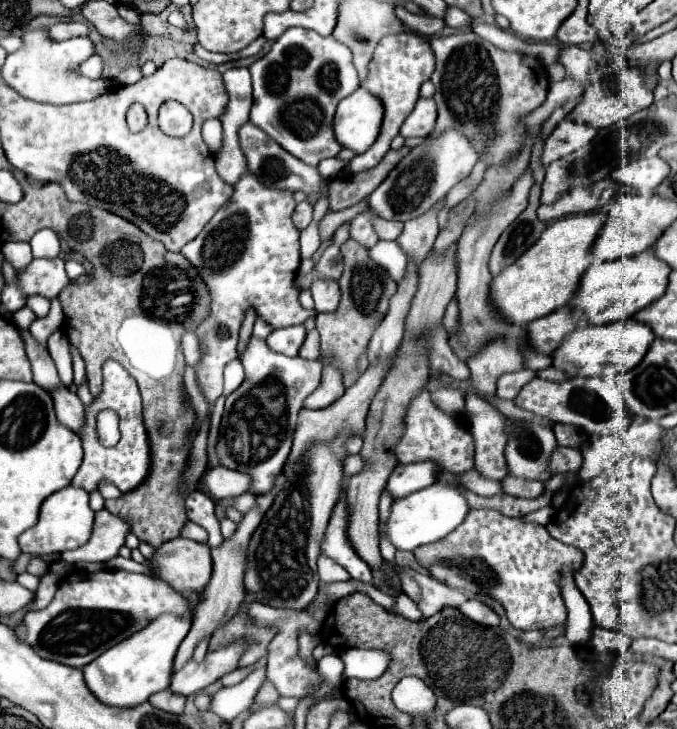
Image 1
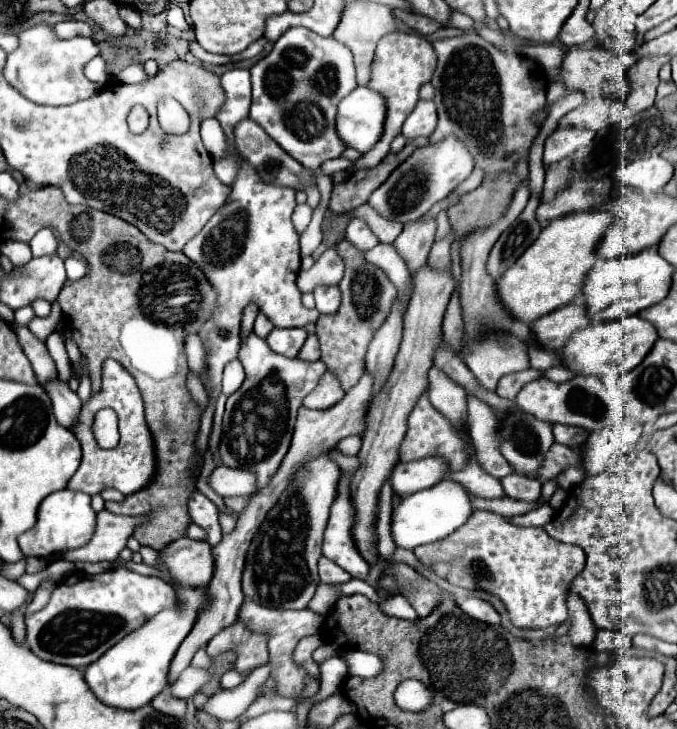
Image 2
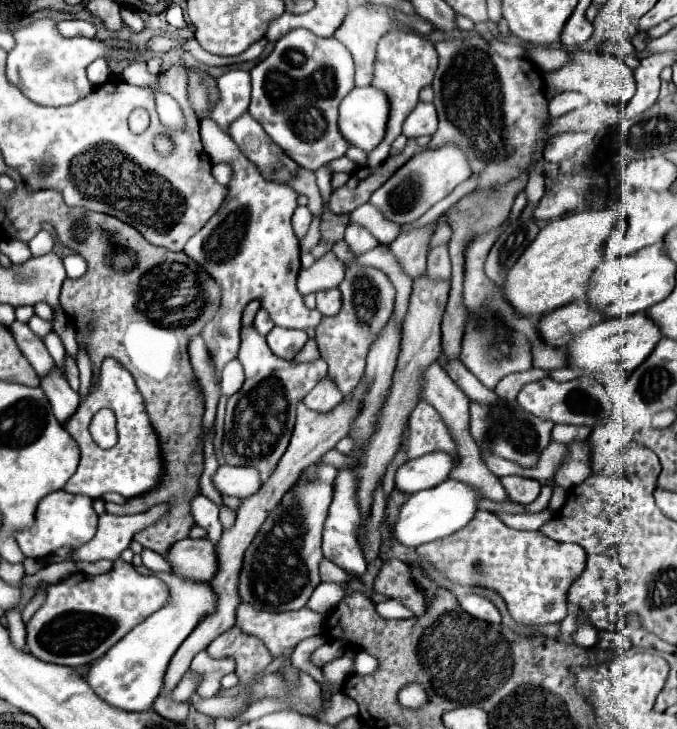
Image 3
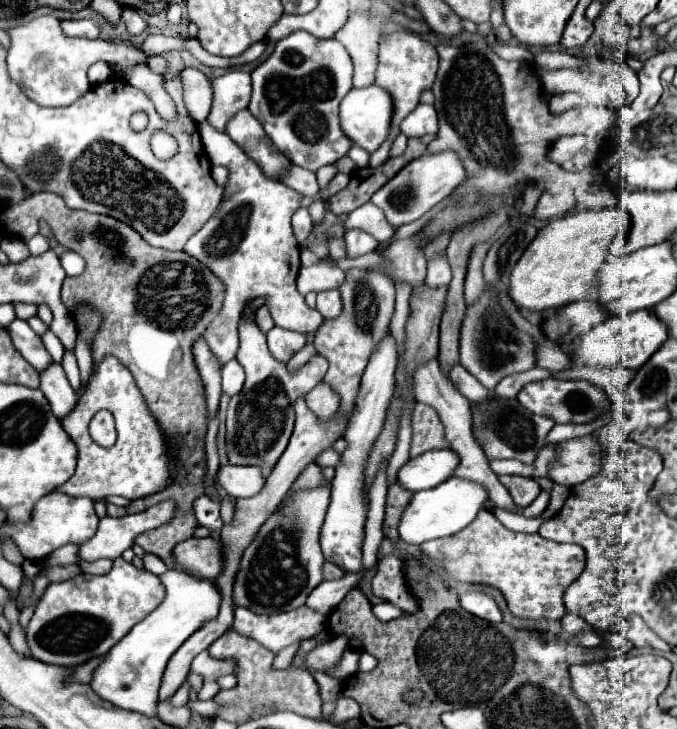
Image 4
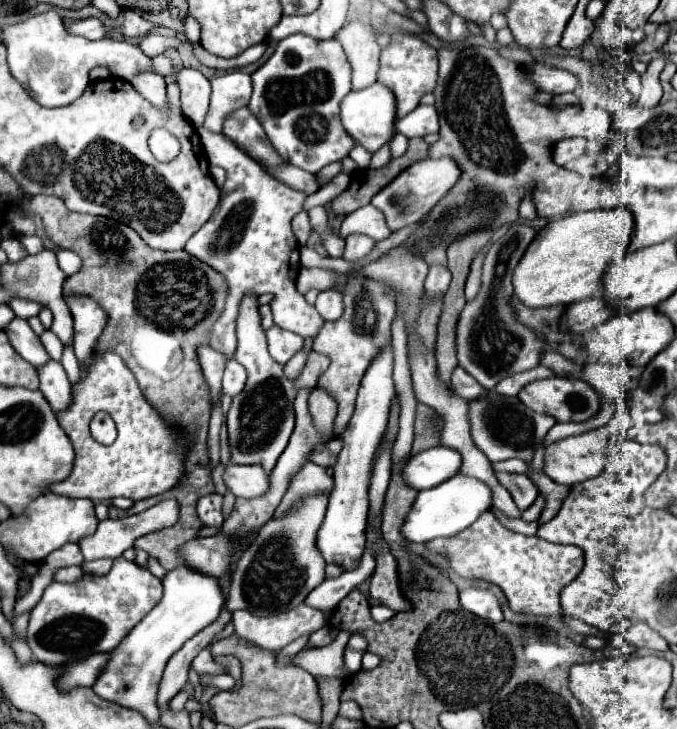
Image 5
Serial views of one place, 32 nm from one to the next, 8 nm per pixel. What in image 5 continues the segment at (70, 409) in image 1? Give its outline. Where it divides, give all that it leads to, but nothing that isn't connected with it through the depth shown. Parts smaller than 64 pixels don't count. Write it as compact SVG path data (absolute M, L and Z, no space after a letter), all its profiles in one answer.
M48 360L44 366L36 368L36 372L40 378L40 392L50 402L52 410L54 412L64 410L70 404L72 386L62 364L56 360Z

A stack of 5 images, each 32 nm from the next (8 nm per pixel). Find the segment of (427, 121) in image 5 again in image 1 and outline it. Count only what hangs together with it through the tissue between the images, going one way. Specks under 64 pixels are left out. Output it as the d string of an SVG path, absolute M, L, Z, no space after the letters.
M420 98L412 114L404 120L400 134L404 138L430 136L436 124L436 102L432 98Z

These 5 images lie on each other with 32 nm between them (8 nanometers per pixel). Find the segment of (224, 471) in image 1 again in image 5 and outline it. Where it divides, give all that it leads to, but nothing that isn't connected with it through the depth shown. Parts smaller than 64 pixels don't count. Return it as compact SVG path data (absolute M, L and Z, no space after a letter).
M226 466L224 482L238 498L258 498L270 488L270 476L260 466Z

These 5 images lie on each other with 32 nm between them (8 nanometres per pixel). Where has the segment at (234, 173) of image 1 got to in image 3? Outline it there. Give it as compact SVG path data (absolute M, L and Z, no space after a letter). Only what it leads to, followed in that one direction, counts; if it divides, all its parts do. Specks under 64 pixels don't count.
M218 164L218 166L214 166L212 168L212 174L214 174L214 178L220 182L220 184L228 184L228 180L232 178L232 168L230 166L226 166L226 164Z

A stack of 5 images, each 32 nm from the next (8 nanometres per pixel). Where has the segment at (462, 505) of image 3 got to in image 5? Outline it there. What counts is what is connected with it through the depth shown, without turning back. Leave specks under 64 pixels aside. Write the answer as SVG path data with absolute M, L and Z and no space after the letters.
M456 474L440 486L422 490L408 514L408 520L402 524L402 534L410 544L422 544L434 540L438 536L454 536L474 524L480 514L492 510L492 490L488 484L472 478Z

